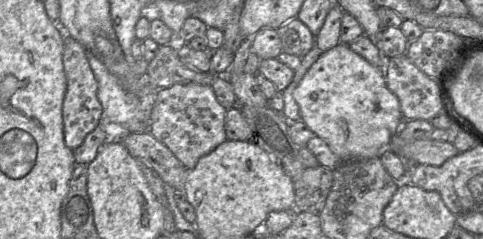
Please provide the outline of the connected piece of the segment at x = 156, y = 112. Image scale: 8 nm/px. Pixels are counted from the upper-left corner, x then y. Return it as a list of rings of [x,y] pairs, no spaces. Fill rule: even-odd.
[[[194,83],[175,84],[157,90],[150,114],[149,132],[168,147],[187,170],[191,170],[201,157],[227,140],[226,112],[210,86]]]

